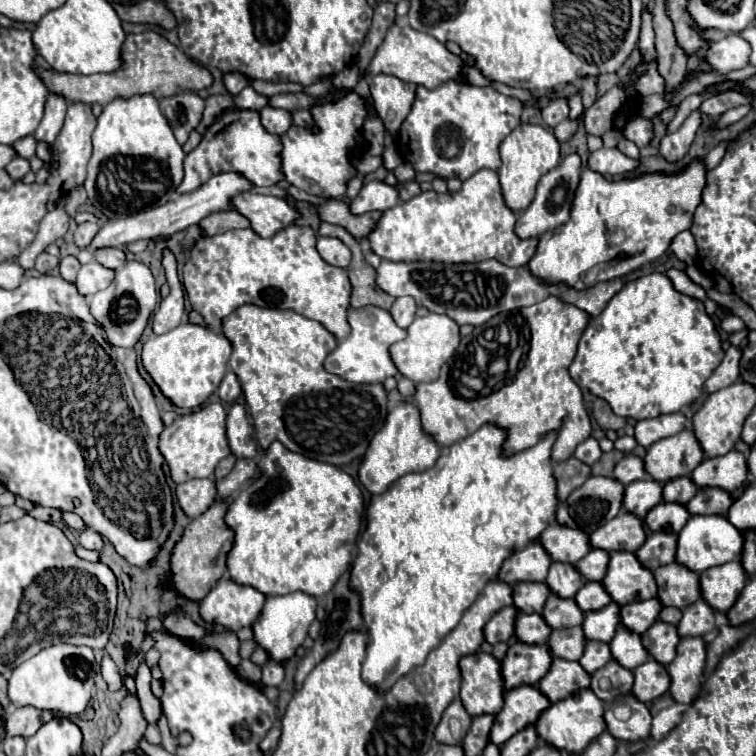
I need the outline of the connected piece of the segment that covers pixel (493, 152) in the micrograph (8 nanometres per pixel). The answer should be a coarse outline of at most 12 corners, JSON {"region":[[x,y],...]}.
{"region":[[417,87],[397,149],[465,181],[499,169],[523,105],[493,87]]}

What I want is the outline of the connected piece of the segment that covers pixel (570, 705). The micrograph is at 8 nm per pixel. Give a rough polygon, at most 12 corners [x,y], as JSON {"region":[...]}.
{"region":[[591,689],[553,703],[539,737],[579,755],[605,731],[605,703]]}

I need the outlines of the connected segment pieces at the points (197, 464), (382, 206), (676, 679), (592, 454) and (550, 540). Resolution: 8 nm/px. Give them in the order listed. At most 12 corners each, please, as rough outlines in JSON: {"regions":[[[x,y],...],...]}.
{"regions":[[[209,403],[163,429],[171,479],[211,477],[231,453],[225,409]],[[383,181],[363,185],[349,209],[355,215],[391,209],[395,187]],[[683,637],[667,665],[671,695],[693,703],[705,667],[703,637]],[[593,437],[579,443],[575,457],[587,465],[601,457],[597,439]],[[551,525],[539,537],[553,561],[577,563],[591,551],[589,535]]]}

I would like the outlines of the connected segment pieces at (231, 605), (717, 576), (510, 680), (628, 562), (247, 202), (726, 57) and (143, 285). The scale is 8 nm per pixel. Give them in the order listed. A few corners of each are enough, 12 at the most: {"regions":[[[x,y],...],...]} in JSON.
{"regions":[[[221,577],[201,601],[207,623],[239,631],[265,595]],[[741,561],[703,571],[703,599],[729,611],[747,581]],[[513,643],[505,689],[537,685],[551,667],[549,645]],[[611,553],[603,585],[619,605],[657,597],[653,571]],[[259,193],[235,197],[235,209],[261,237],[301,217],[285,199]],[[739,33],[711,43],[705,61],[715,73],[749,65],[751,47]],[[125,263],[91,297],[109,343],[133,347],[155,307],[149,267]]]}

